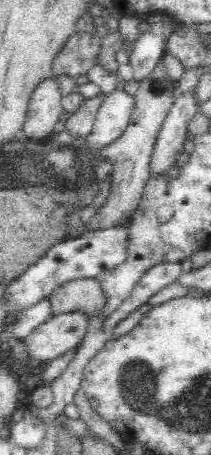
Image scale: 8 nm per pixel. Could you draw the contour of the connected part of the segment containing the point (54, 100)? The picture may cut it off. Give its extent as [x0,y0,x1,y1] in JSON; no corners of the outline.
[20,75,64,140]

